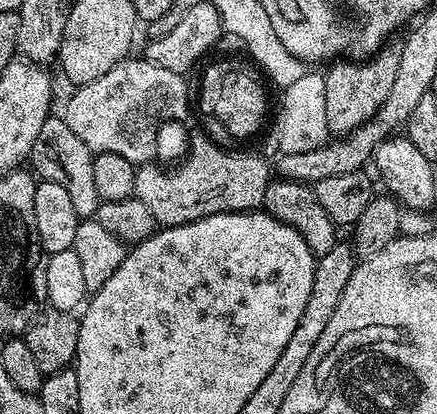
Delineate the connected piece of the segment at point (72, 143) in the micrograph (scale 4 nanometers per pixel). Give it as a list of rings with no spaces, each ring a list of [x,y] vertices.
[[[50,114],[39,128],[39,137],[35,137],[35,145],[31,156],[32,170],[41,179],[55,181],[66,191],[75,213],[81,220],[94,218],[97,206],[102,203],[99,193],[95,193],[95,169],[93,168],[94,152],[90,151],[75,133],[71,133],[71,125],[60,114]]]

